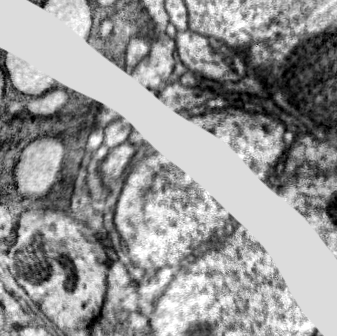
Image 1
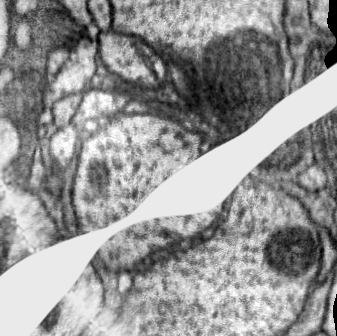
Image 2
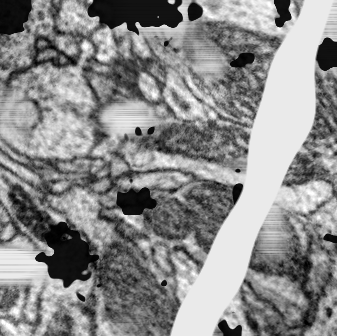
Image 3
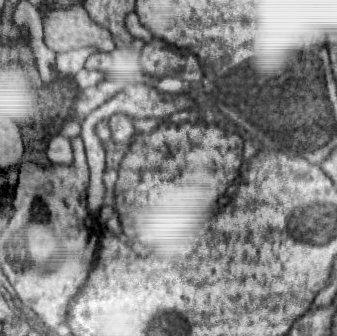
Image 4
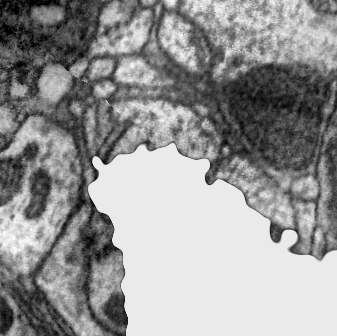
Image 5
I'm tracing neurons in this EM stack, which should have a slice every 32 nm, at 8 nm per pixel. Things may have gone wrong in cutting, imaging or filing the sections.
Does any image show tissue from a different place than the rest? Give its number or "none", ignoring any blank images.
3

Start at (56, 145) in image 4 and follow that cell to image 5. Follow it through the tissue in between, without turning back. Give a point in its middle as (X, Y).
(62, 276)

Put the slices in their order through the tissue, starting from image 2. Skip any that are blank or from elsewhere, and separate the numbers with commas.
2, 1, 5, 4

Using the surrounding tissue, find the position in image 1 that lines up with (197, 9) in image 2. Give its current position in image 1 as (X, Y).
(288, 8)

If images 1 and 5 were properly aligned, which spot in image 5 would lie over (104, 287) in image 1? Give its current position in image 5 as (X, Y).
(66, 225)

